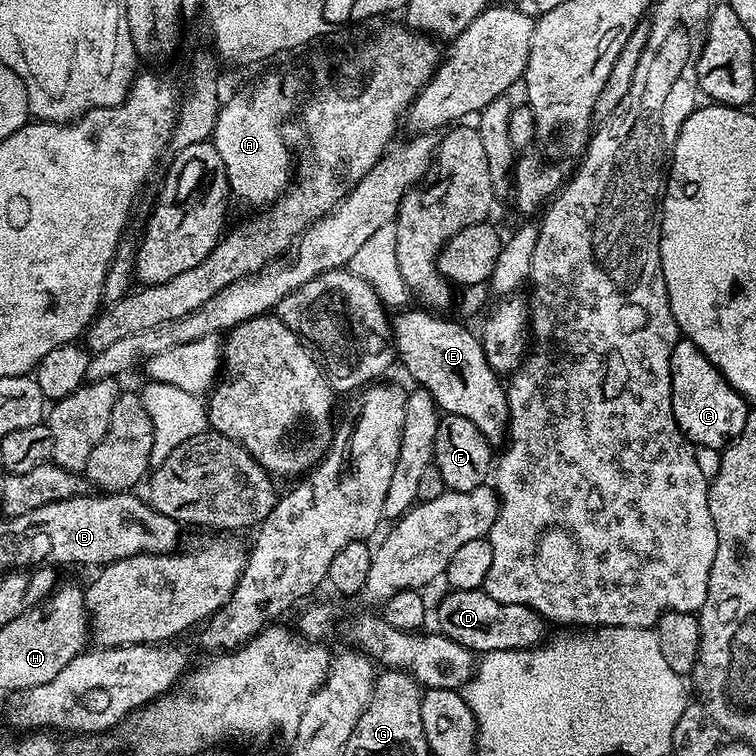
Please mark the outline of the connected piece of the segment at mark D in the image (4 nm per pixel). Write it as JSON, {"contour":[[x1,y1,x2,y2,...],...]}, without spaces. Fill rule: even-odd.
{"contour":[[483,588,474,590,445,591,436,608,436,624,439,635,458,642,474,654,494,650,522,650,537,647,545,639,546,621,533,608,521,604,500,604,498,598,490,598]]}

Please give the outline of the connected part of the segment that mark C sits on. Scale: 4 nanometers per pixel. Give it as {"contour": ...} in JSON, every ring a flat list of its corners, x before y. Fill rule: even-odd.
{"contour":[[680,338,672,345,668,375,672,377,672,420,689,445,723,449,749,423,749,405,744,397,725,383,723,376,689,340]]}

